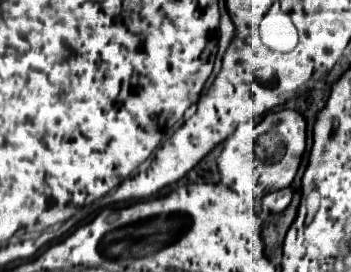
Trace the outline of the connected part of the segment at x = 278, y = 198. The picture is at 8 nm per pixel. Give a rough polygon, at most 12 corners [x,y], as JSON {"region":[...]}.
{"region":[[290,188],[270,192],[262,206],[278,214],[292,200]]}

